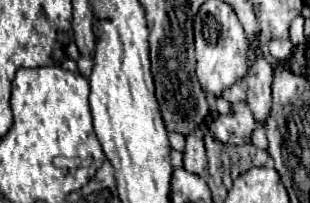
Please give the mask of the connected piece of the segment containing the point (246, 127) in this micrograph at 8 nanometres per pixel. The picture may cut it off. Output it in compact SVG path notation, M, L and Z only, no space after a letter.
M240 101L240 103L232 103L232 111L228 115L218 115L208 125L208 133L218 143L246 145L246 143L250 143L252 131L256 127L262 127L262 123L258 123L254 119L252 111L248 109L248 105L244 101Z

